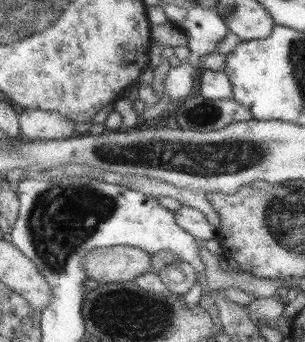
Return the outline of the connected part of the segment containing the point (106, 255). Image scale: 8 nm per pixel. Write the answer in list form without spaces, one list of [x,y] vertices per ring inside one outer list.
[[[116,245],[88,250],[82,258],[88,279],[100,282],[128,282],[151,268],[151,254],[134,246]]]

